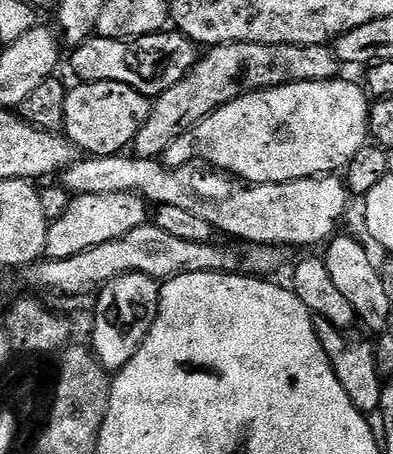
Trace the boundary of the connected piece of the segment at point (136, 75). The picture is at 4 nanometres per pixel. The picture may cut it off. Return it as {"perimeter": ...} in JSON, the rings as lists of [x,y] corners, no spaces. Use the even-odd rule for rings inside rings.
{"perimeter":[[[175,29],[158,31],[156,35],[143,35],[140,39],[86,39],[71,54],[71,71],[81,83],[117,81],[129,85],[142,95],[154,97],[173,89],[177,81],[184,79],[193,68],[197,58],[196,44]]]}

